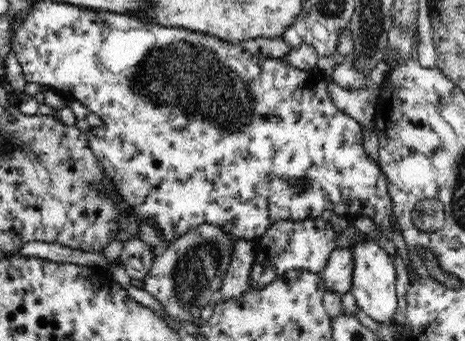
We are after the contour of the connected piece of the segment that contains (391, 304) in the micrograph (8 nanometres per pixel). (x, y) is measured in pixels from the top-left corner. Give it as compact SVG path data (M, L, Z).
M369 239L353 244L352 254L352 288L350 292L355 297L358 308L375 322L394 323L393 316L397 310L397 292L395 291L395 265L393 257L377 243Z

